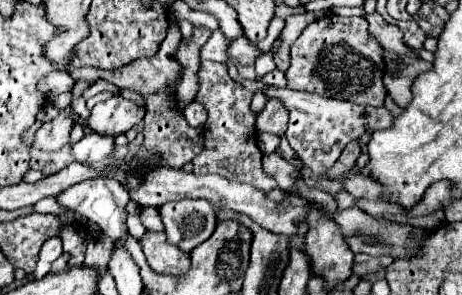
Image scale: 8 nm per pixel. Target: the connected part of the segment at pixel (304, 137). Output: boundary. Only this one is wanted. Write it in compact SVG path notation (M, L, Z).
M264 87L264 95L266 99L280 99L284 103L284 107L290 113L290 123L286 129L286 139L290 143L290 147L294 149L294 153L298 155L298 159L302 159L302 163L306 167L312 169L312 173L316 175L324 175L332 163L338 159L338 155L342 153L342 149L358 139L366 127L368 131L376 131L376 129L386 129L392 125L392 115L388 109L380 107L370 107L370 105L356 105L356 103L346 103L342 99L330 99L324 95L314 95L314 93L306 93L306 91L292 91L288 87L284 89L276 89L276 87Z

